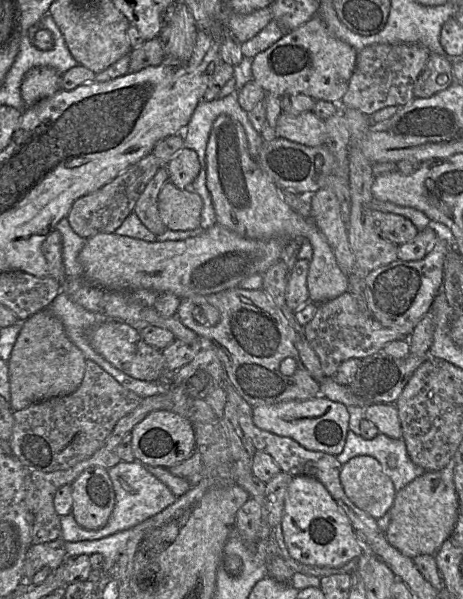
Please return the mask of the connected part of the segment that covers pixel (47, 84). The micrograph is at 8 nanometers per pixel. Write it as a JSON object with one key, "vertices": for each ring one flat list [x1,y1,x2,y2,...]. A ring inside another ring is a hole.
{"vertices":[[48,66,30,69,23,77,20,86,21,97,26,107,58,92,61,76,54,68]]}

